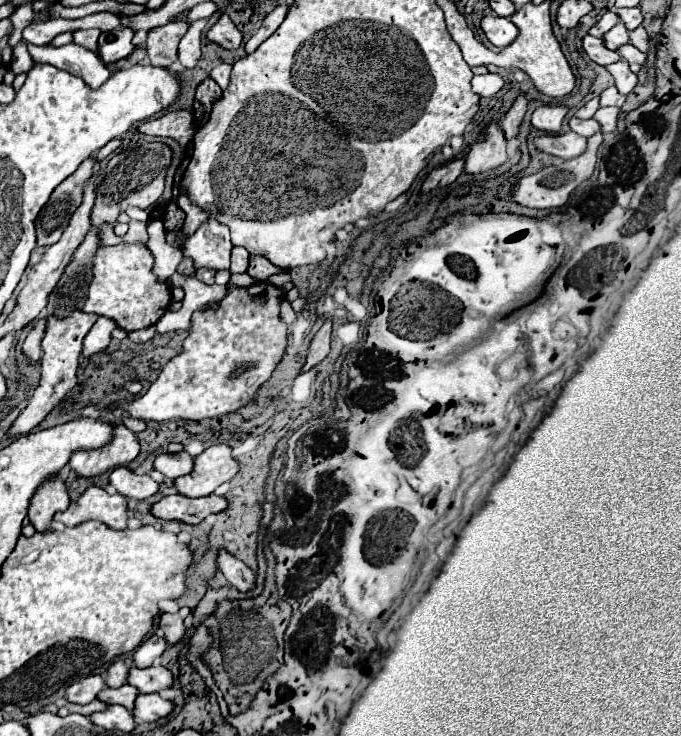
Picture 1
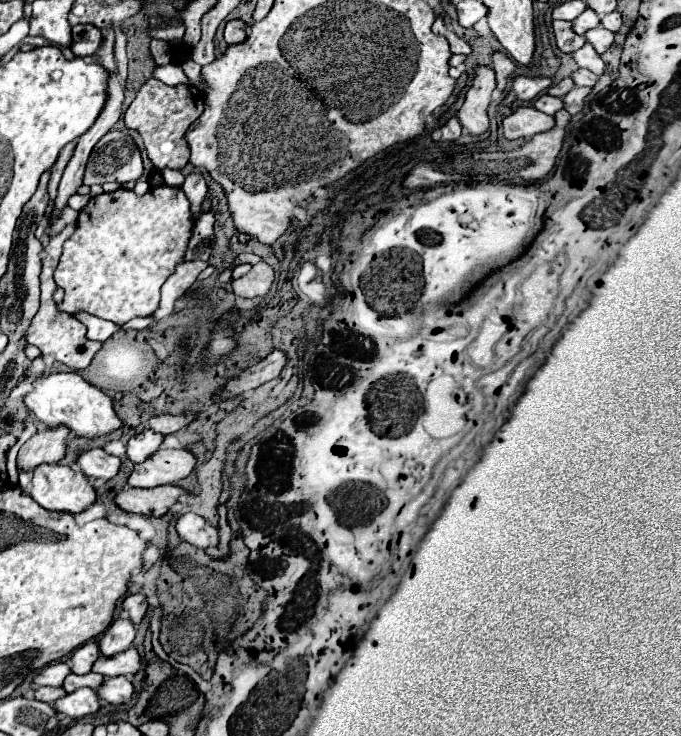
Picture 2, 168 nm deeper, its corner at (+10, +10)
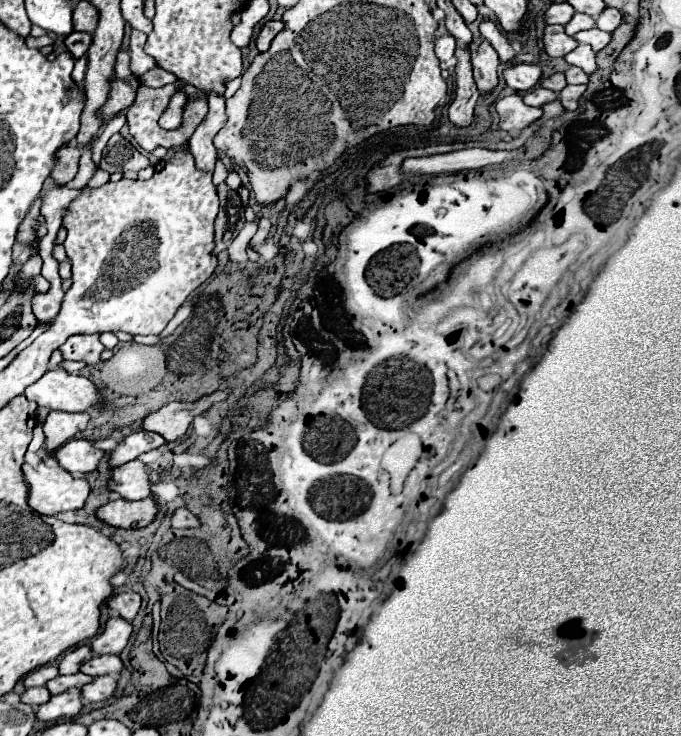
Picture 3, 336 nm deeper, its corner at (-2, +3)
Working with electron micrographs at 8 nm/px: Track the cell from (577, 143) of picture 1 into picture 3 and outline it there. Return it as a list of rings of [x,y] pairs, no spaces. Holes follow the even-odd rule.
[[[520,95],[504,97],[496,103],[496,111],[500,117],[500,129],[508,133],[520,133],[542,117],[542,109],[528,107]]]

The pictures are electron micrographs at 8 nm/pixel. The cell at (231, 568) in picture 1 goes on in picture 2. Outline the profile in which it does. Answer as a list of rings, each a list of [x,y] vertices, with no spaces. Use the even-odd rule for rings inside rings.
[[[186,512],[182,516],[176,518],[176,530],[180,534],[182,540],[198,546],[198,548],[208,548],[208,546],[216,546],[216,528],[208,526],[204,522],[202,516]]]

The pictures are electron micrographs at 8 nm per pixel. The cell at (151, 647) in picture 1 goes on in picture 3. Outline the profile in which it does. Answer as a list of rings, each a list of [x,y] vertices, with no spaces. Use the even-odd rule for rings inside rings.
[[[110,617],[106,627],[92,639],[94,655],[120,655],[132,637],[132,625],[122,617]]]

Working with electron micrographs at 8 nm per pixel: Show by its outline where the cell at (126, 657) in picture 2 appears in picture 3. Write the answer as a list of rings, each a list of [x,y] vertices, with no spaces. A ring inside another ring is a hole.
[[[100,655],[90,659],[86,665],[82,665],[82,673],[100,677],[100,675],[120,675],[124,671],[124,661],[118,655]]]

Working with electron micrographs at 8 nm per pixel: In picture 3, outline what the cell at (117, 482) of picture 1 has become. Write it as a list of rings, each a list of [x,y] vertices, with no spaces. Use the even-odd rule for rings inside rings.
[[[72,439],[66,445],[62,445],[54,453],[54,457],[72,475],[88,475],[88,473],[96,471],[98,463],[106,457],[106,453],[100,451],[100,449],[96,449],[86,439]]]

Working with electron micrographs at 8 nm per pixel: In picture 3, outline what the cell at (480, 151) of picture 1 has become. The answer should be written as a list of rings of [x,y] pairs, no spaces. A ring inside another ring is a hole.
[[[482,41],[478,55],[472,57],[474,81],[482,95],[490,95],[498,85],[498,67],[500,59],[488,41]]]

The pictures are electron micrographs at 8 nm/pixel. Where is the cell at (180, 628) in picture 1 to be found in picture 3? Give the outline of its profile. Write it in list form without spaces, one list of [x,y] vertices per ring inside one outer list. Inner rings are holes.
[[[126,591],[126,593],[112,595],[106,603],[110,605],[110,611],[114,615],[120,615],[122,619],[132,621],[138,615],[140,607],[142,607],[142,597],[138,593],[134,593],[134,591]]]

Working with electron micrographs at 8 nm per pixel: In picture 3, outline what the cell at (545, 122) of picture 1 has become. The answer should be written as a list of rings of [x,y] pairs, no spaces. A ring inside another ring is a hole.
[[[528,63],[512,65],[504,69],[504,81],[516,93],[528,93],[540,85],[542,69],[538,65],[528,65]]]

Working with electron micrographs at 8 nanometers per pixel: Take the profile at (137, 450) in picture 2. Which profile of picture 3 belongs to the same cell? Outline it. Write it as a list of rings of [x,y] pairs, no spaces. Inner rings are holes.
[[[138,431],[128,435],[110,455],[108,461],[110,465],[124,465],[136,457],[140,457],[142,453],[148,453],[152,449],[158,449],[160,445],[164,445],[164,437],[156,435],[156,433],[148,433],[148,431]]]

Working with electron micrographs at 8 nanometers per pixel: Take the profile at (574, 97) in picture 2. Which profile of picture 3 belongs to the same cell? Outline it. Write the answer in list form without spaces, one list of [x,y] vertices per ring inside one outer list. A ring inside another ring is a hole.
[[[566,85],[560,91],[560,103],[568,109],[568,111],[576,111],[578,109],[578,101],[584,95],[586,85]]]

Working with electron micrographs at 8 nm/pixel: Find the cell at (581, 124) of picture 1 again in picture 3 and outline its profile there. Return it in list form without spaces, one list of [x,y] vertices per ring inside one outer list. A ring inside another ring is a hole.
[[[536,87],[532,91],[528,91],[524,95],[524,101],[530,105],[530,107],[544,107],[546,103],[552,103],[556,101],[556,93],[550,91],[550,89],[544,89],[544,87]]]

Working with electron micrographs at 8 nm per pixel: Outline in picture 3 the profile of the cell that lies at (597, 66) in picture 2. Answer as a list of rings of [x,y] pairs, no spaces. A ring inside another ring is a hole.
[[[578,45],[572,53],[568,53],[564,57],[570,65],[576,65],[580,69],[584,69],[588,75],[596,73],[598,71],[598,65],[596,65],[596,53],[592,51],[590,45]]]

